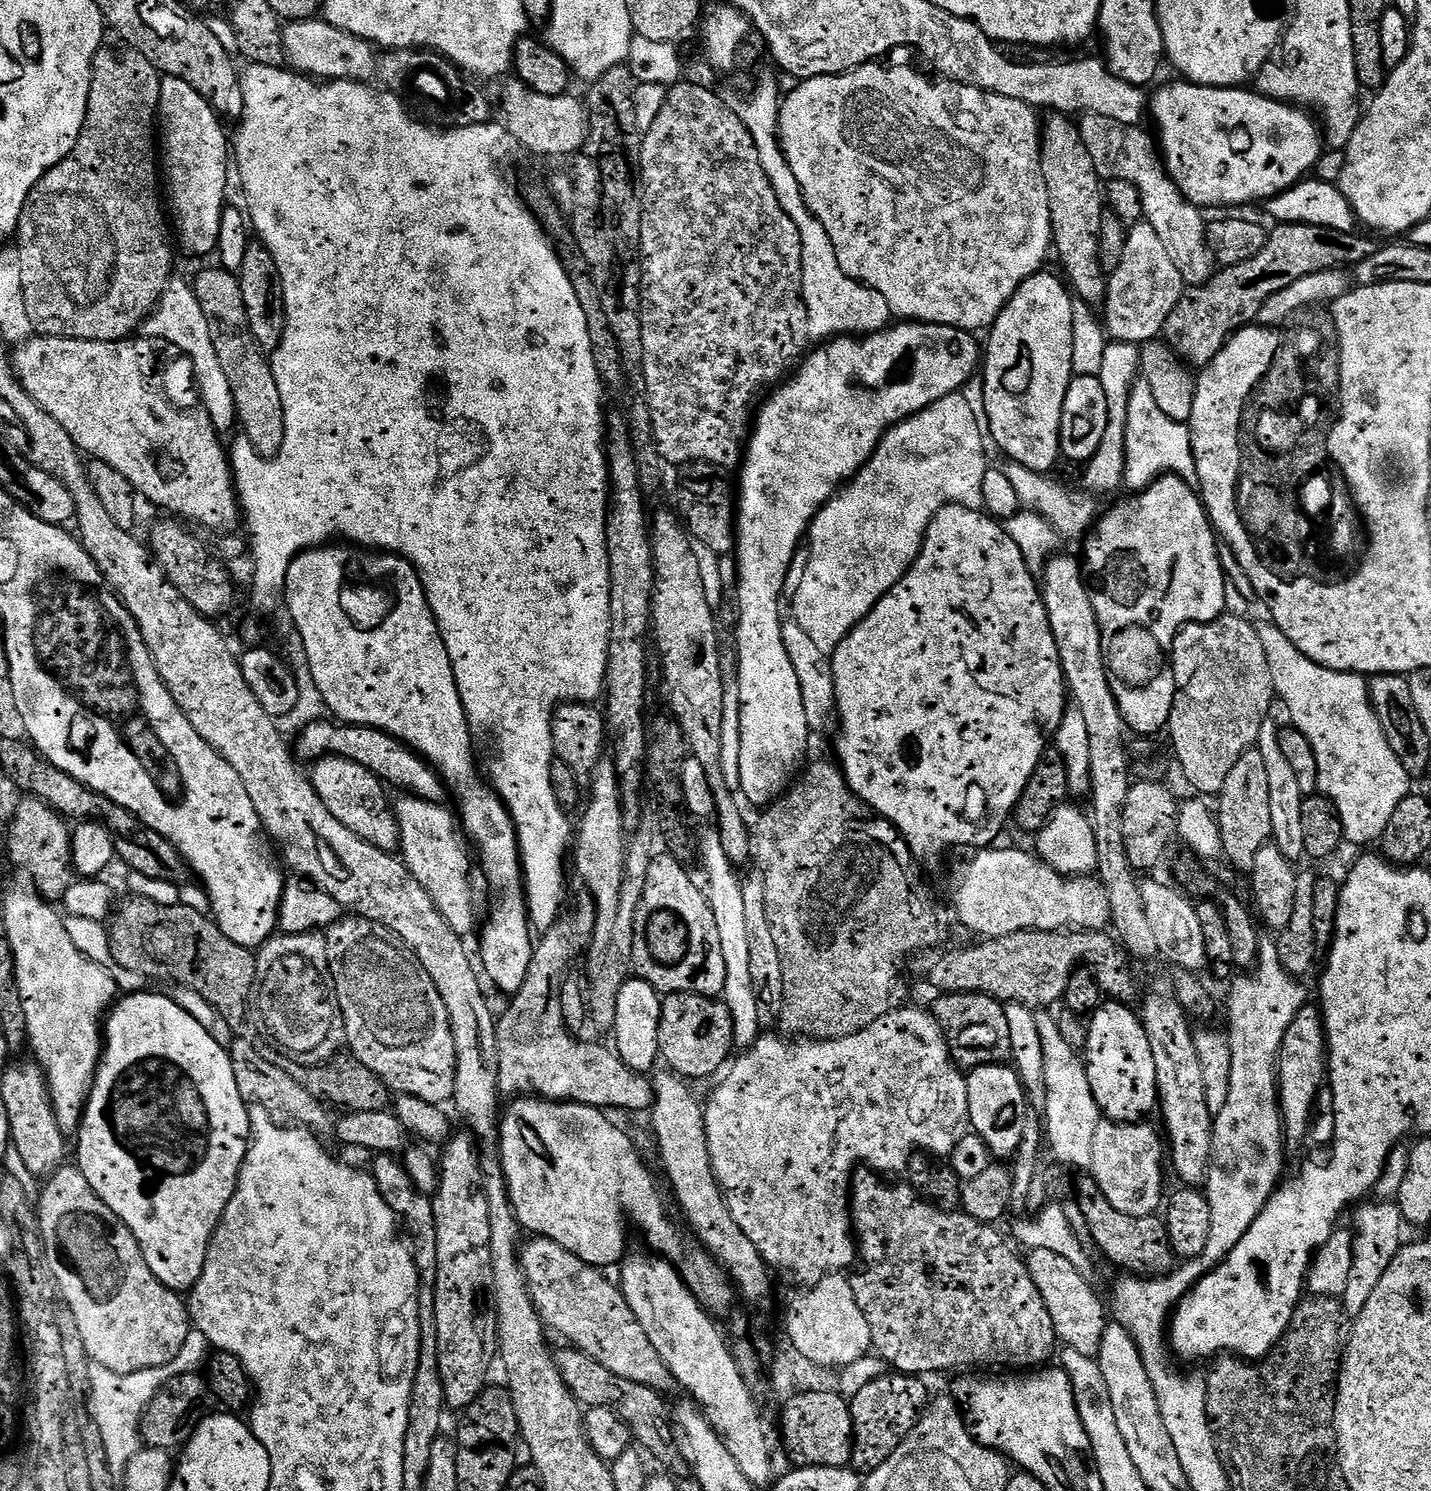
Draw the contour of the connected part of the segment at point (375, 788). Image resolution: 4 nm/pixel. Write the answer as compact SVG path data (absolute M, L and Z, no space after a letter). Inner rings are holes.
M331 755L311 765L310 779L318 798L322 798L322 806L326 806L346 830L358 834L358 838L370 842L370 846L399 849L400 827L390 800L388 804L389 789L374 772L344 756Z

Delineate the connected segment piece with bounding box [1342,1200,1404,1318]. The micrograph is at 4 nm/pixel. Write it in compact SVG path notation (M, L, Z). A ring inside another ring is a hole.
M1377 1201L1376 1204L1363 1203L1357 1207L1358 1211L1352 1222L1355 1230L1355 1260L1350 1270L1350 1279L1342 1297L1342 1303L1346 1313L1351 1317L1357 1317L1365 1309L1367 1299L1370 1298L1382 1274L1387 1266L1397 1256L1397 1252L1403 1245L1402 1226L1404 1219L1400 1207L1391 1201Z

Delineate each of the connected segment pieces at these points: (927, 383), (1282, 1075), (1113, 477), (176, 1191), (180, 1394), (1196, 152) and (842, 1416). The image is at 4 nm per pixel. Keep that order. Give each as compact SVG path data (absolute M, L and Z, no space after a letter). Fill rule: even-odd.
M896 322L881 329L880 332L872 332L868 335L839 335L816 346L816 349L813 347L799 361L795 371L779 385L781 388L761 406L760 413L757 416L755 413L754 423L751 425L750 435L746 440L746 451L742 456L742 467L739 469L739 472L741 471L740 490L738 486L738 508L744 511L744 564L748 564L748 556L752 556L752 568L744 568L744 584L734 584L736 604L740 607L740 621L736 624L736 684L734 684L734 691L740 699L742 750L740 751L739 791L744 792L745 797L743 796L743 799L745 801L748 799L752 804L767 806L779 800L788 791L793 781L797 779L798 773L805 763L804 755L808 752L810 729L806 718L806 706L802 706L802 688L798 686L798 676L794 674L794 662L790 662L790 654L784 645L782 638L784 622L780 617L780 595L784 592L784 579L788 576L788 567L791 566L792 559L796 556L796 547L799 546L800 539L803 536L805 539L809 535L812 520L820 513L821 508L836 495L841 485L851 480L863 468L864 463L875 454L876 447L880 445L880 441L883 440L888 429L895 428L908 417L916 415L924 408L929 408L931 404L938 402L942 397L959 393L967 385L973 375L972 367L975 364L977 367L982 360L982 348L981 345L980 348L976 345L976 339L977 337L973 333L963 328L951 328L945 324L921 324L919 322Z
M1305 1006L1290 1024L1282 1040L1279 1058L1279 1100L1284 1135L1289 1141L1304 1140L1312 1124L1312 1107L1320 1084L1326 1080L1326 1041L1324 1022L1315 1007Z
M1111 341L1107 343L1102 359L1102 368L1097 376L1102 382L1102 390L1106 391L1108 406L1108 422L1102 444L1085 463L1080 480L1081 489L1085 493L1096 496L1114 491L1124 484L1125 472L1125 428L1128 425L1128 406L1132 385L1137 381L1140 369L1140 348L1135 344Z
M143 990L117 999L114 1007L107 1013L106 1023L103 1025L103 1056L100 1058L92 1092L85 1106L83 1123L76 1136L80 1137L76 1140L75 1163L86 1176L91 1189L134 1234L150 1270L154 1270L154 1278L158 1278L158 1282L162 1282L177 1294L187 1293L202 1274L208 1257L208 1244L215 1234L216 1227L220 1224L227 1203L230 1202L235 1192L236 1180L239 1178L251 1136L249 1105L239 1093L234 1078L234 1067L228 1068L228 1062L231 1060L229 1049L224 1044L220 1045L214 1036L211 1031L200 1026L182 1006L176 1004L171 995L159 996L156 992Z
M199 1371L170 1378L170 1382L166 1382L158 1394L154 1394L150 1406L144 1411L140 1420L141 1441L149 1448L161 1448L169 1453L183 1449L201 1422L213 1411L212 1404L214 1405L212 1387Z
M1179 82L1168 84L1150 96L1150 120L1160 127L1158 148L1167 172L1178 190L1201 209L1220 208L1223 204L1267 202L1309 175L1320 160L1322 132L1303 107L1269 100L1255 90L1207 88L1201 84Z
M806 1393L787 1399L783 1403L780 1428L782 1442L791 1461L797 1468L830 1466L847 1467L852 1461L853 1420L849 1401L839 1393Z

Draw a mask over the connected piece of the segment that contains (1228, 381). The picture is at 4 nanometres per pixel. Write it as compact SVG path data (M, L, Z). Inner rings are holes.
M1320 306L1309 307L1307 310L1295 313L1287 326L1239 328L1225 342L1224 349L1216 355L1216 359L1210 361L1208 367L1195 377L1196 393L1194 394L1193 414L1187 425L1192 429L1196 479L1204 476L1204 484L1220 484L1220 480L1224 480L1224 472L1228 472L1228 480L1232 480L1232 501L1238 504L1242 498L1242 486L1245 483L1242 474L1246 472L1246 465L1238 458L1234 430L1236 430L1236 418L1240 420L1244 404L1252 404L1250 392L1246 394L1246 390L1250 388L1250 370L1264 370L1270 356L1278 358L1280 352L1316 352L1316 324L1332 324L1332 320L1328 320L1328 312ZM1232 356L1236 356L1234 358L1236 370L1238 370L1236 378L1226 376L1230 368L1224 362L1226 358L1230 360ZM1228 390L1236 390L1236 392L1232 394ZM1218 408L1224 410L1224 414L1232 412L1234 416L1228 418L1232 422L1214 422Z

